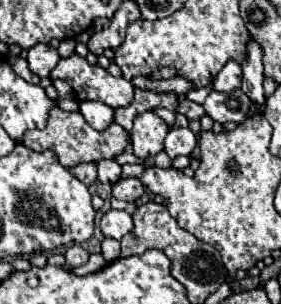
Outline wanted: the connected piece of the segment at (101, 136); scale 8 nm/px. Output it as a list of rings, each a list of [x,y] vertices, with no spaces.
[[[54,107],[50,111],[46,127],[26,131],[22,143],[32,151],[52,149],[58,155],[60,165],[70,169],[70,167],[80,165],[80,163],[98,163],[100,159],[114,159],[116,155],[120,155],[126,149],[128,133],[116,123],[112,123],[106,131],[96,131],[84,121],[84,117],[80,113],[68,113],[68,111],[60,109],[60,107]]]

